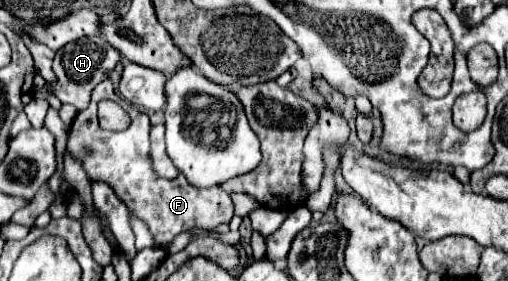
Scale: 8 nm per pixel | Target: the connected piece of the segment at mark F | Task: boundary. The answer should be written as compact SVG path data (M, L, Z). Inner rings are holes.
M110 80L100 82L92 90L90 106L76 114L68 132L68 152L82 164L90 182L106 182L114 190L118 200L126 204L128 212L148 226L148 230L154 236L154 246L166 248L180 232L194 226L212 230L222 222L230 222L234 214L232 200L224 190L216 186L200 190L192 186L184 176L178 176L176 180L166 180L152 170L150 118L144 112L138 112L128 100L122 100L114 92L114 86ZM104 98L118 102L130 114L132 118L130 128L126 128L124 132L106 132L98 126L96 104ZM86 148L92 152L84 152Z

